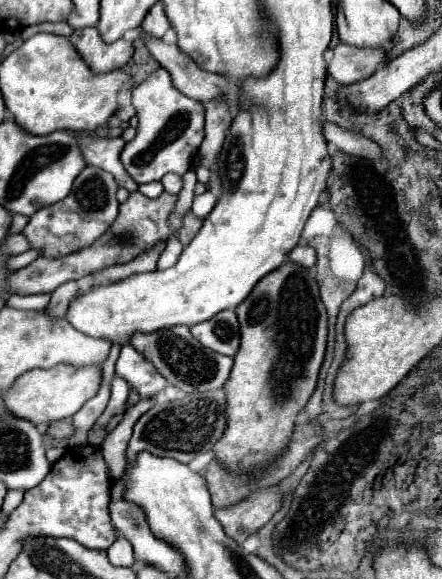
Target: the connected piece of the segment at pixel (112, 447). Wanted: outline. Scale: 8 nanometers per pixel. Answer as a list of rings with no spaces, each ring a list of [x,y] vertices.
[[[152,397],[152,401],[140,401],[140,403],[136,403],[134,407],[130,407],[130,409],[126,411],[122,423],[120,423],[114,431],[110,431],[110,433],[106,435],[106,439],[104,439],[104,443],[102,443],[102,455],[104,455],[104,459],[106,459],[106,463],[108,463],[114,479],[120,479],[120,477],[124,475],[124,467],[126,467],[126,457],[124,457],[124,453],[126,453],[126,445],[128,445],[128,441],[130,441],[130,437],[132,437],[132,427],[134,427],[134,423],[136,423],[138,417],[140,417],[144,411],[148,411],[154,403],[156,403],[156,397]]]

